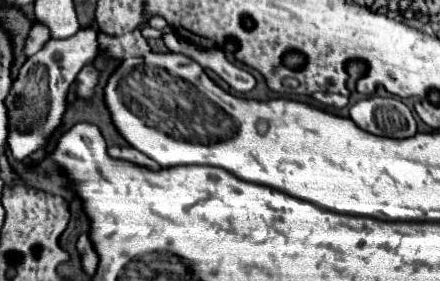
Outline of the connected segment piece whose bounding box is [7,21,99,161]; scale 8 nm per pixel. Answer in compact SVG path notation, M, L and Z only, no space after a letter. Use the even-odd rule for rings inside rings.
M94 21L75 33L75 37L55 41L49 39L41 51L31 55L21 71L19 77L13 81L11 95L7 97L9 107L9 149L15 161L25 161L33 151L37 151L43 143L47 143L61 123L61 117L65 113L65 99L69 85L75 81L77 73L91 63L99 55L99 41L97 31L93 28Z

